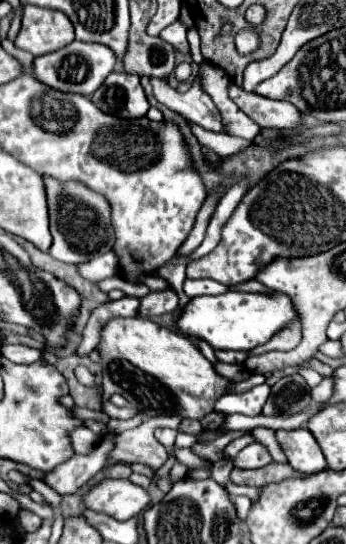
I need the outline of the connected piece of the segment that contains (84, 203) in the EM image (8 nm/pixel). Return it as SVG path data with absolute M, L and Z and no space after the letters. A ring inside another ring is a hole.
M45 178L45 186L47 186L49 222L53 234L53 246L49 254L67 264L81 264L109 252L115 242L109 202L101 194L89 190L87 186L81 186L79 182L65 182L61 186L53 178Z

